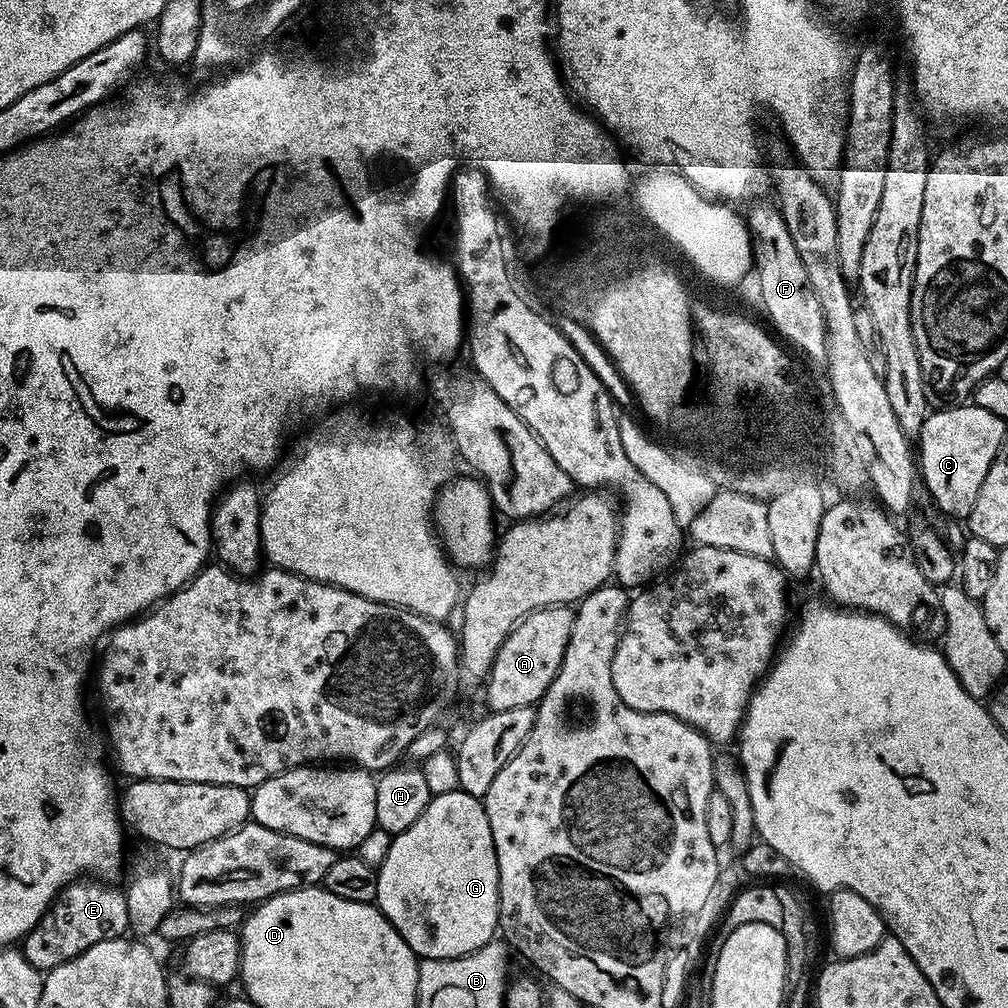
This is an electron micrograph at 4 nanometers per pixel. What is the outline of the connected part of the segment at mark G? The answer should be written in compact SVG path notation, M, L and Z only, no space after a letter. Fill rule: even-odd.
M459 790L444 793L441 796L433 796L426 806L426 810L402 834L392 837L392 845L386 854L386 858L380 864L376 877L378 878L378 894L375 905L386 919L395 926L398 934L411 946L417 957L425 960L445 960L446 958L458 958L486 946L494 939L498 932L500 922L500 875L498 874L498 858L494 850L494 834L490 830L490 818L486 818L484 801L479 796L471 796Z

